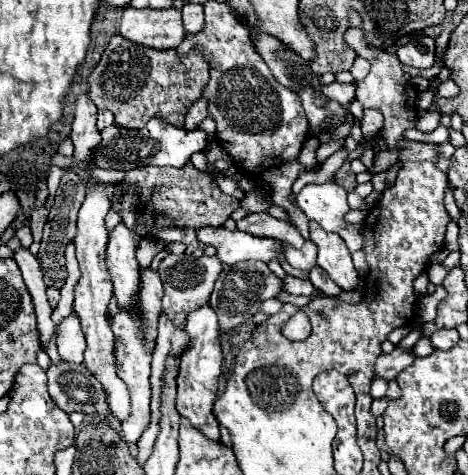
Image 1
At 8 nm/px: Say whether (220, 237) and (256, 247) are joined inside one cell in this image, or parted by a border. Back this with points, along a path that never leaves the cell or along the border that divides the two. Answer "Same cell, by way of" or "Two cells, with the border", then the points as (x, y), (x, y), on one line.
Same cell, by way of (238, 247)

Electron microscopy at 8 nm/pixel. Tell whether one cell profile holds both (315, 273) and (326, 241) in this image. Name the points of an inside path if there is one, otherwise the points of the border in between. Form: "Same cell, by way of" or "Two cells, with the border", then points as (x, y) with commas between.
Two cells, with the border (317, 265), (324, 269), (328, 276), (336, 284), (340, 285), (343, 291)

